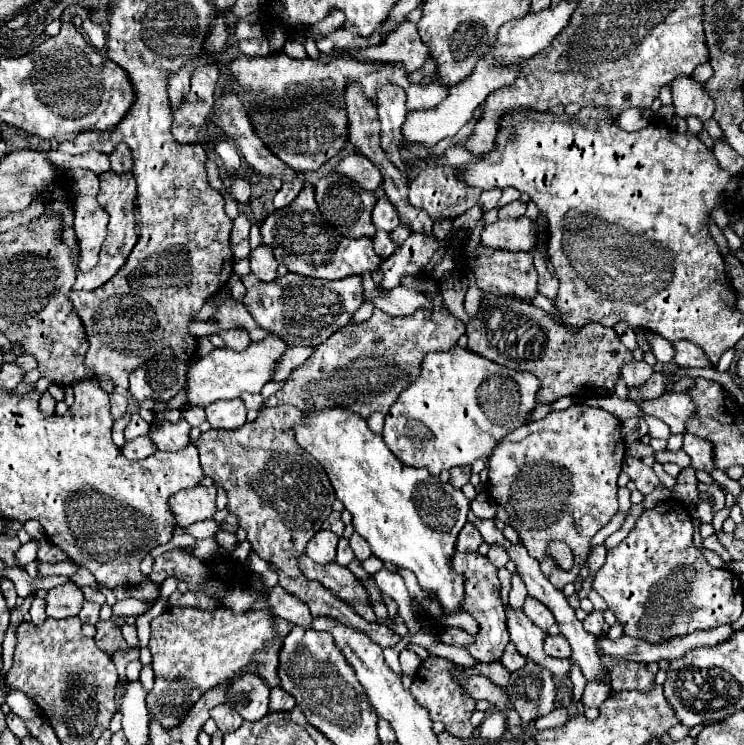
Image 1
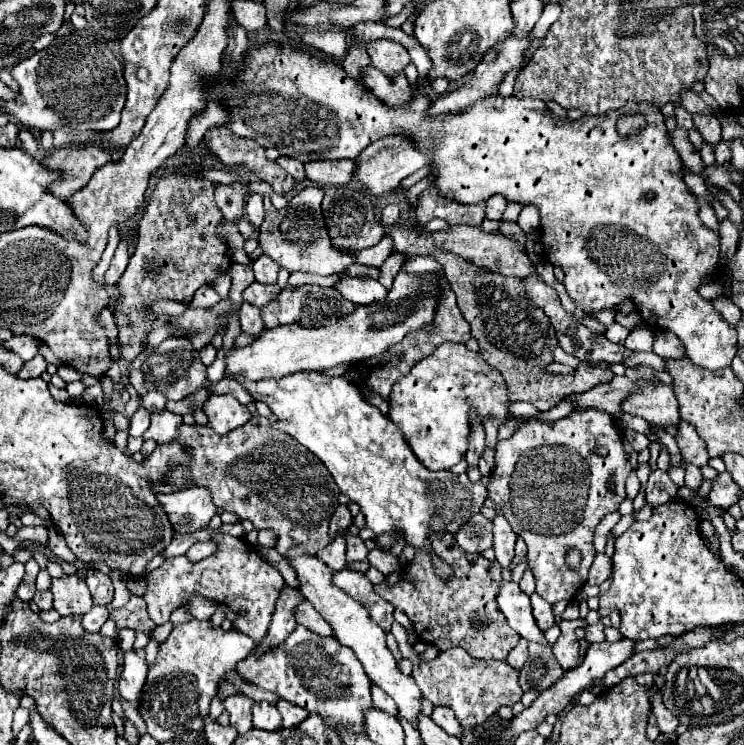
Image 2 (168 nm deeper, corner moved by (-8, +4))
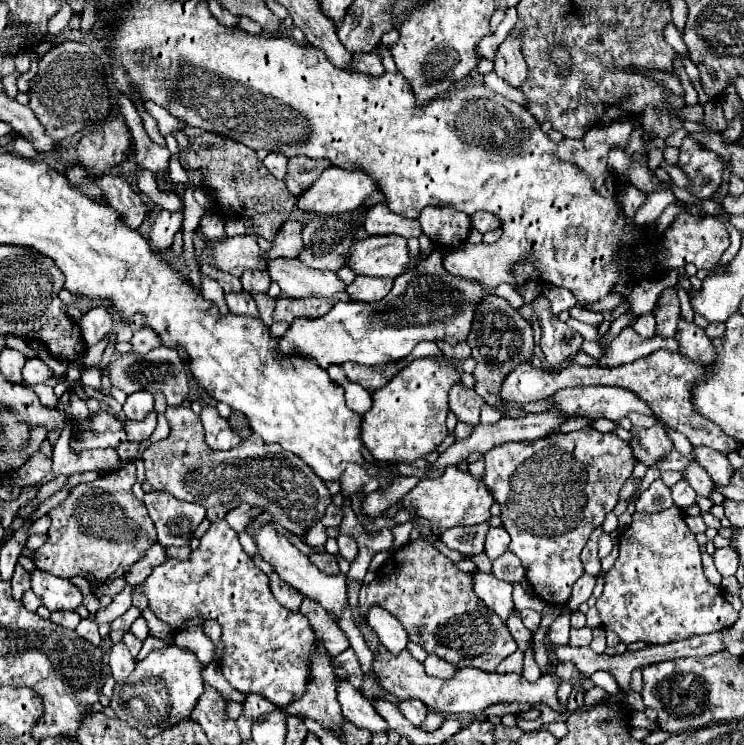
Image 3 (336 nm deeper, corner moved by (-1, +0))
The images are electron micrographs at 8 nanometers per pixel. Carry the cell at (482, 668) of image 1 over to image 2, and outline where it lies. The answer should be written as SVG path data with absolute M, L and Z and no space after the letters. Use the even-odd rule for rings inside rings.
M394 623L392 635L398 643L402 658L413 663L412 677L420 687L422 697L432 701L434 705L450 707L464 729L482 725L500 707L512 707L522 697L522 689L518 685L518 671L512 669L506 661L480 661L470 657L464 649L456 647L452 651L440 653L434 661L420 663L419 654L409 644L407 630L400 623Z

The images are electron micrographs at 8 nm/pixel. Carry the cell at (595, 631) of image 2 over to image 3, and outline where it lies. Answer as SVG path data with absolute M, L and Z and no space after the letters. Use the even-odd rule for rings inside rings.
M581 627L581 629L571 629L571 641L569 645L573 647L589 647L593 639L593 633L589 627Z

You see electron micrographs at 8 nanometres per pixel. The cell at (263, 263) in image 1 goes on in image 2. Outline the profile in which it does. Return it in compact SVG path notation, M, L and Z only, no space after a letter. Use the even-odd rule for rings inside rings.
M260 255L254 265L254 275L256 275L256 281L258 283L276 283L278 279L278 263L274 259L268 259L268 255Z

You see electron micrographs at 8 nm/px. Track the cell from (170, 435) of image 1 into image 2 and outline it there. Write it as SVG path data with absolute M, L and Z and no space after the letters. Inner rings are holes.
M170 411L154 413L150 419L150 427L144 431L144 439L154 439L156 443L170 443L178 431L178 425L182 423L180 415L174 415Z

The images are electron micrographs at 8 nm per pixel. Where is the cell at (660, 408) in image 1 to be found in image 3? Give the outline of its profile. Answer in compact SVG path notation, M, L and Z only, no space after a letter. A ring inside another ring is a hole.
M571 387L557 391L553 399L553 409L559 409L567 417L605 417L621 421L631 411L653 415L653 409L639 395L633 395L633 391L623 387Z

